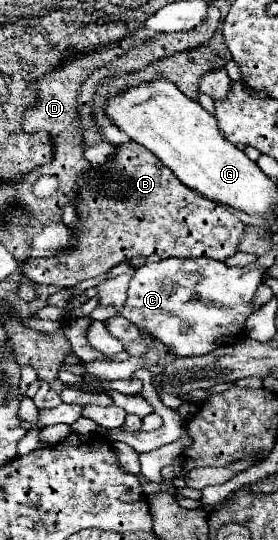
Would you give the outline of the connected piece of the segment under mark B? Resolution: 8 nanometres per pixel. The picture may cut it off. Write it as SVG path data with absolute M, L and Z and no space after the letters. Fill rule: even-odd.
M137 142L117 144L111 158L101 166L91 166L83 172L79 180L79 188L73 198L77 220L69 224L73 230L73 244L49 258L27 258L19 264L19 272L37 284L53 284L59 288L77 286L81 280L95 278L99 274L109 272L113 266L131 260L133 256L147 258L195 258L207 256L225 262L237 252L237 234L243 234L241 222L237 224L237 216L231 214L225 206L189 190L183 182L177 182L175 174L145 146Z

